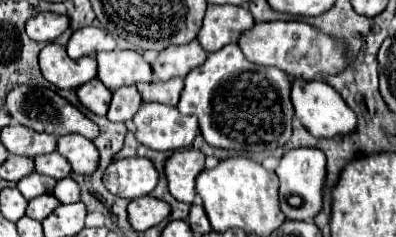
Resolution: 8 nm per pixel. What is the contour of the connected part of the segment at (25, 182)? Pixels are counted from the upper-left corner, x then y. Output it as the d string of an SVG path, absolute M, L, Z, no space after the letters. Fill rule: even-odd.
M30 173L26 177L22 177L16 187L20 189L20 193L30 201L38 195L44 195L44 193L52 193L56 185L56 179L48 177L48 175L40 175L40 173Z

